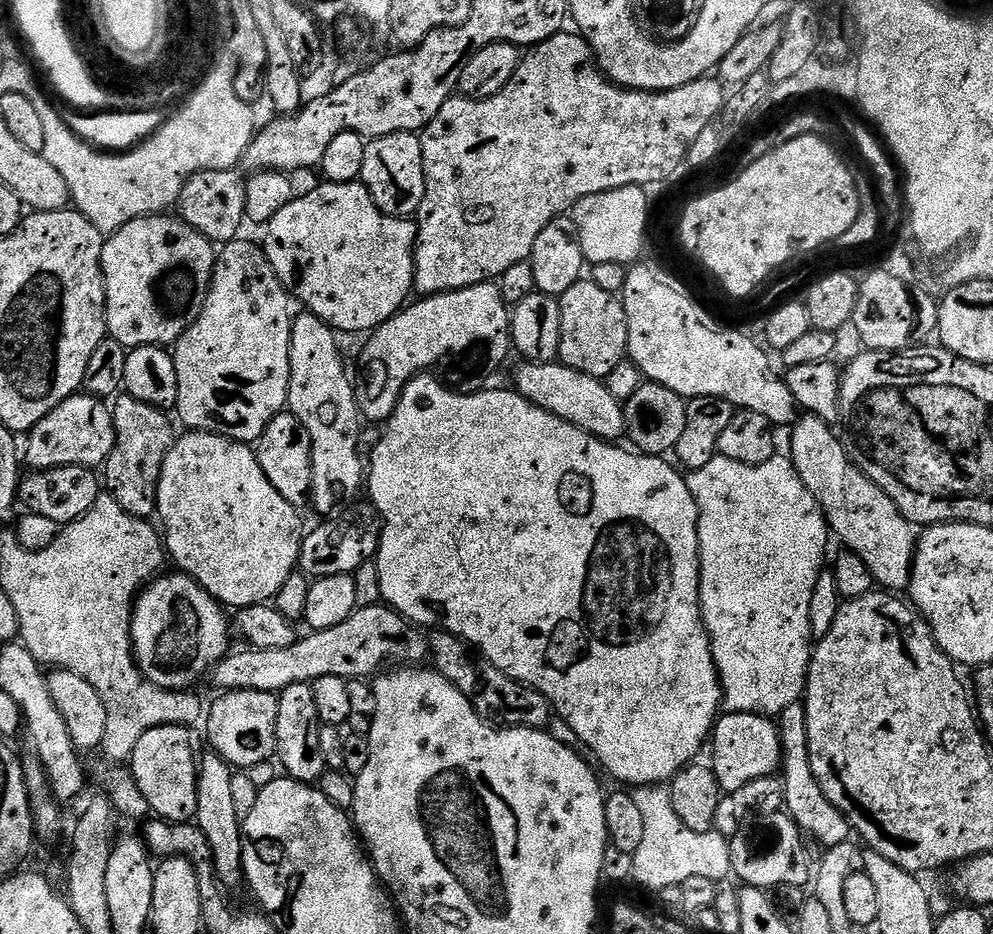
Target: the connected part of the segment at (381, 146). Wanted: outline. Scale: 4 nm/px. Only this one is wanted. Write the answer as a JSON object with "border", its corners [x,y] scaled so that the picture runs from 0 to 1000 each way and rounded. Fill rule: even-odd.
{"border":[[[418,141],[389,143],[380,150],[371,150],[367,160],[369,169],[365,173],[363,193],[381,225],[385,225],[390,231],[418,232],[429,208],[425,152],[422,145]]]}

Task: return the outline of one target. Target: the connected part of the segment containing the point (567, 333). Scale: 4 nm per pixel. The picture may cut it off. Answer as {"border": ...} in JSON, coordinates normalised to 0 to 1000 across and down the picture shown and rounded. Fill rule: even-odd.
{"border":[[[586,298],[562,318],[564,322],[563,387],[600,406],[611,406],[632,376],[632,342],[627,320],[611,314],[595,298]]]}

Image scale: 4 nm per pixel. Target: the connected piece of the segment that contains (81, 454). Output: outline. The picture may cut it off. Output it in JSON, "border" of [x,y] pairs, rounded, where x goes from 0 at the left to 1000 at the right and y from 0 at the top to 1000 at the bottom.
{"border":[[[72,424],[69,428],[63,428],[54,439],[50,439],[50,443],[42,448],[42,452],[33,456],[32,461],[27,464],[26,471],[29,502],[61,501],[67,497],[84,497],[87,501],[96,502],[104,498],[115,482],[117,461],[113,438],[104,427],[95,424]]]}

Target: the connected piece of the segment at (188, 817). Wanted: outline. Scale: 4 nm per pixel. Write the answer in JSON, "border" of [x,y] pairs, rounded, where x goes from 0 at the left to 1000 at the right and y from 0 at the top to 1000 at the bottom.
{"border":[[[159,777],[147,782],[147,786],[139,790],[139,799],[135,799],[131,810],[131,828],[152,868],[160,877],[174,882],[192,879],[199,863],[199,809],[193,806],[193,792],[189,784],[190,781],[185,777]]]}

